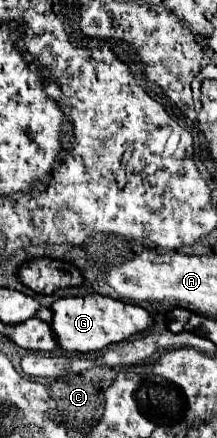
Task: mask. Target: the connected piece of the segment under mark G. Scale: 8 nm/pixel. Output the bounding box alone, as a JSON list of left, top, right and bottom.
[50,294,152,352]

